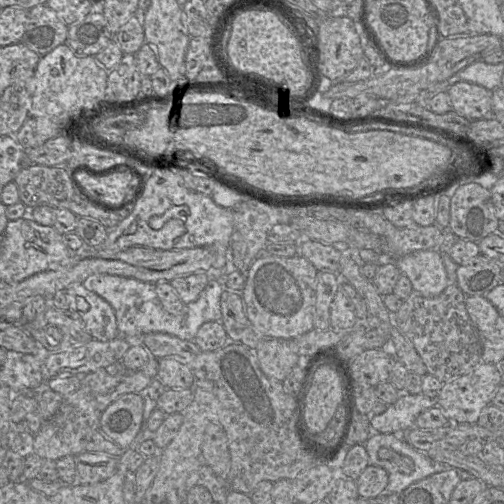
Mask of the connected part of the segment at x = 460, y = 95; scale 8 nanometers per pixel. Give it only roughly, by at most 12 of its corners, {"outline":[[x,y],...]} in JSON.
{"outline":[[457,82],[452,110],[469,120],[494,118],[492,91]]}

